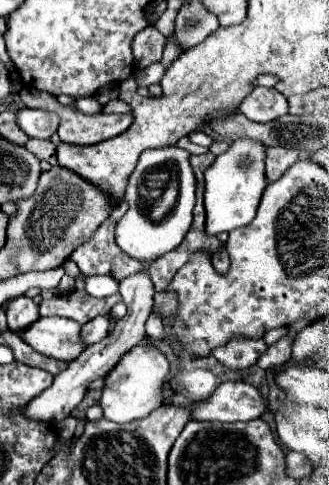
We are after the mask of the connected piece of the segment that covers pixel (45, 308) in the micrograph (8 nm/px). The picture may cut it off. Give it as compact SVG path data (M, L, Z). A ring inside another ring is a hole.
M72 291L72 293L64 293L64 295L54 295L52 299L40 301L38 309L40 315L50 317L50 315L58 315L58 317L68 317L78 321L80 325L84 325L86 321L98 317L98 315L106 315L110 313L112 305L120 301L120 295L112 295L106 299L96 299L90 297L86 291Z

